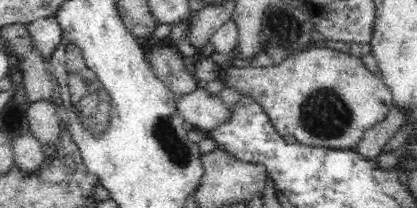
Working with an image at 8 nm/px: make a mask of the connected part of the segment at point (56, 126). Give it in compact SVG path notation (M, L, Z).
M39 99L28 107L29 131L40 143L52 144L60 135L60 120L56 116L57 106L47 99Z

